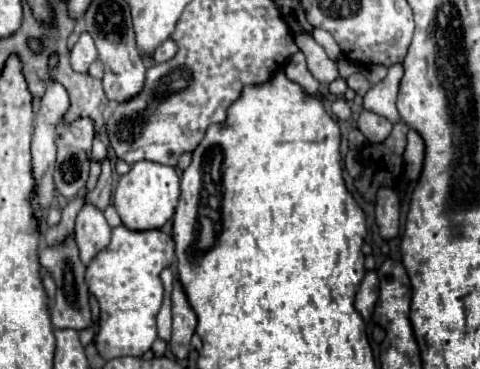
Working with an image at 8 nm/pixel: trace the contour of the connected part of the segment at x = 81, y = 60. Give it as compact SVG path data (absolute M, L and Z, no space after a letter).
M82 32L78 42L74 44L70 52L70 64L76 72L86 72L88 66L98 58L98 50L94 46L94 40L88 32Z

